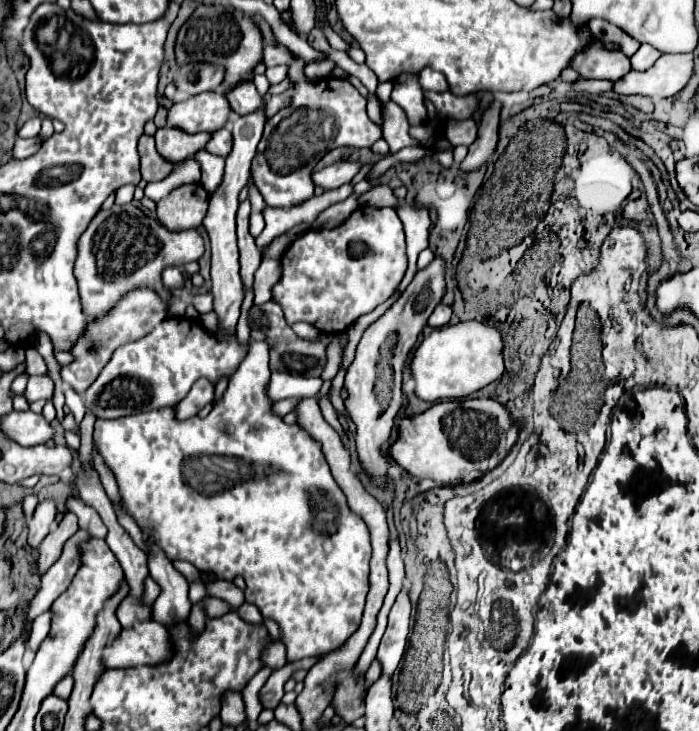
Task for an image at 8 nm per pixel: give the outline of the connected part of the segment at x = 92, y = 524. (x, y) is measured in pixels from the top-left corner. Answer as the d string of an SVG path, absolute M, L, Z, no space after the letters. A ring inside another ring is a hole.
M69 499L65 504L68 511L75 513L78 517L78 524L83 531L87 531L91 537L103 537L107 535L107 527L103 525L103 521L99 517L97 511L93 507L84 505L76 499Z

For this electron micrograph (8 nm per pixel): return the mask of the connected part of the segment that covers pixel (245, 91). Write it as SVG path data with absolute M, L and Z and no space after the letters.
M251 81L239 83L229 95L227 101L231 103L231 109L235 115L249 115L257 111L263 105L263 97L257 93L255 85Z

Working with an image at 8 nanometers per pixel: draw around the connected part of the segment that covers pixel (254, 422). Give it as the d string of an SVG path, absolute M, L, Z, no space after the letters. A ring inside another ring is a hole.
M249 341L249 351L247 357L241 361L241 365L237 367L237 371L231 375L229 379L229 387L223 393L223 397L219 401L215 401L211 413L207 417L191 417L191 419L177 419L175 417L175 407L163 407L157 411L147 411L147 413L137 413L137 415L129 415L129 417L119 417L119 419L101 419L95 421L95 433L93 433L93 441L97 445L99 455L103 457L105 465L113 471L115 481L119 485L119 495L121 495L121 507L127 509L127 513L135 519L135 523L139 525L139 529L143 533L147 533L161 551L165 551L165 555L175 561L189 561L193 563L201 573L213 573L217 579L223 581L233 581L237 575L241 575L245 579L245 599L247 603L253 603L263 619L273 619L279 629L281 629L281 643L287 649L287 661L299 661L303 657L313 657L313 655L323 655L333 651L335 647L339 649L357 629L361 623L361 615L363 615L363 607L365 607L365 597L369 593L369 559L371 559L371 541L369 541L369 529L363 523L363 519L359 515L355 515L349 505L347 499L341 491L341 487L335 483L325 455L321 451L321 445L315 443L315 439L303 431L303 427L299 425L287 425L283 421L283 417L273 413L273 401L267 395L267 385L269 385L269 377L271 371L267 367L267 345L263 341ZM221 421L231 421L235 425L235 433L225 433L219 429ZM311 489L319 489L319 491L327 491L327 495L331 495L335 499L335 503L339 503L338 527L335 535L315 535L315 531L311 531L311 509L307 503L307 491Z

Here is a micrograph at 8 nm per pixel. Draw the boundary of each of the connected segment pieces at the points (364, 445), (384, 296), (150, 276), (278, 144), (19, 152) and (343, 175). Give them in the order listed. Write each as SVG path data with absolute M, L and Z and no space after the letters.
M435 255L435 259L423 271L415 273L413 281L401 293L401 297L377 321L373 321L365 329L355 349L355 359L347 369L345 387L349 391L349 399L345 401L345 407L353 423L357 425L355 435L357 455L361 465L367 469L367 473L377 485L385 485L387 481L389 461L385 457L383 445L389 441L393 419L405 399L401 391L403 367L407 365L419 333L423 331L429 315L439 305L443 295L445 295L445 261L441 255Z
M361 205L357 211L351 213L351 217L345 223L341 223L331 231L309 229L307 233L303 233L299 239L295 239L295 243L287 247L287 251L281 257L281 265L283 265L283 273L271 291L271 301L281 305L285 313L285 321L289 325L305 321L327 335L343 333L361 315L385 303L401 283L407 271L403 223L393 207L373 209Z
M127 203L127 205L113 205L107 211L99 211L89 227L83 231L83 235L77 241L77 257L75 257L75 267L73 275L79 285L79 297L81 297L81 309L87 319L101 319L105 317L129 291L137 287L149 287L153 289L163 303L167 305L167 317L183 317L187 303L183 303L179 297L171 293L163 293L163 283L161 283L161 273L165 267L183 267L189 261L197 261L203 255L203 239L195 229L187 231L167 231L157 219L145 215L137 205Z
M279 41L265 47L263 63L285 65L287 79L295 81L295 85L291 87L291 103L279 109L275 117L265 123L265 137L275 137L275 151L267 151L269 145L273 145L267 141L267 147L261 147L255 155L251 169L255 185L261 191L265 203L269 207L285 209L313 197L313 193L307 193L307 175L311 175L321 155L337 147L371 147L375 141L381 139L381 135L379 125L367 117L365 97L361 97L347 79L327 77L315 83L309 81L303 73L305 61L291 53Z
M33 137L33 139L17 139L17 141L15 141L15 149L13 149L13 157L15 157L15 159L31 157L33 153L39 151L41 143L43 143L43 141L41 141L39 137Z
M339 161L335 165L329 165L317 173L311 175L313 183L323 187L325 191L329 189L337 189L341 187L343 183L349 183L357 173L359 173L359 165L357 163L349 163L349 161Z

